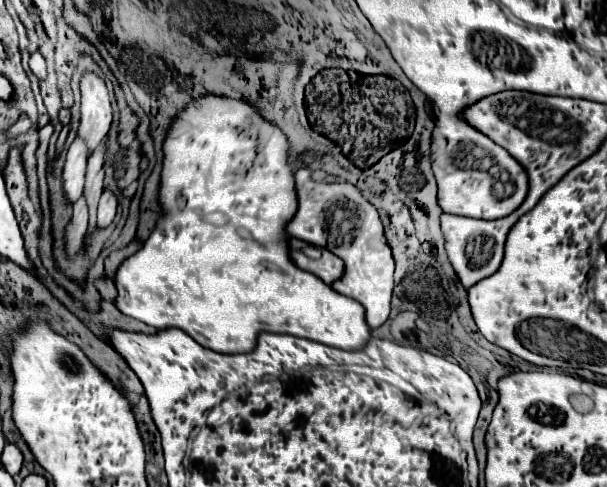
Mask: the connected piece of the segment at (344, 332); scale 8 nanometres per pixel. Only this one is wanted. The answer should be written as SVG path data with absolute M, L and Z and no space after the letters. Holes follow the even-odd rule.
M208 96L208 98L198 100L196 104L190 104L182 112L182 116L172 124L172 128L164 140L164 168L162 168L162 184L160 184L160 202L164 204L164 212L166 212L164 220L160 220L156 224L156 230L150 234L146 244L118 268L116 278L114 278L116 288L118 288L118 296L114 302L116 308L130 318L136 318L140 322L154 326L156 330L180 328L186 334L190 334L204 348L224 352L224 354L250 352L256 346L258 332L262 332L262 330L264 332L276 332L276 334L292 334L292 336L308 338L308 340L328 344L334 348L344 348L344 350L362 348L370 338L370 328L364 320L364 308L356 300L342 296L336 290L332 290L328 284L324 284L314 274L308 274L308 272L302 272L300 268L296 268L288 256L284 226L296 212L296 192L294 192L294 174L288 166L286 152L288 152L288 142L286 142L286 136L280 132L280 128L276 128L274 124L264 120L246 102ZM214 212L220 212L224 216L224 222L216 222L210 216L206 216L206 214L214 214Z

